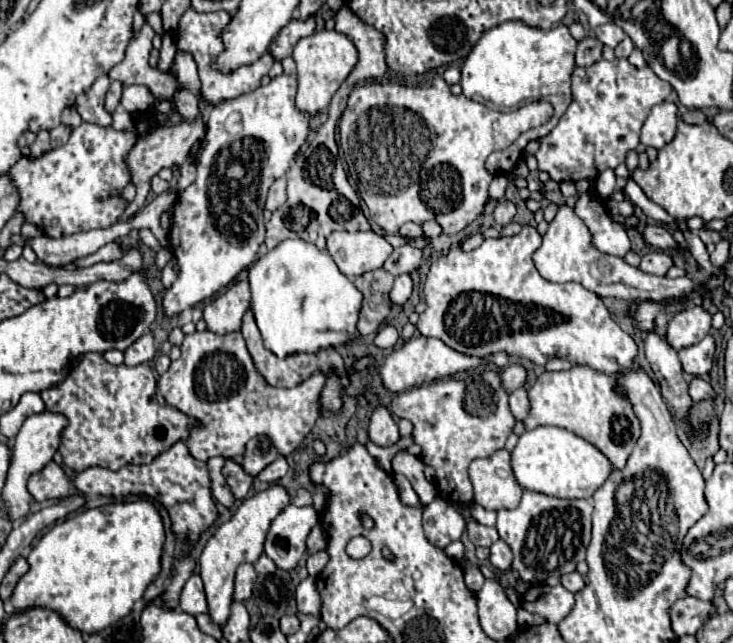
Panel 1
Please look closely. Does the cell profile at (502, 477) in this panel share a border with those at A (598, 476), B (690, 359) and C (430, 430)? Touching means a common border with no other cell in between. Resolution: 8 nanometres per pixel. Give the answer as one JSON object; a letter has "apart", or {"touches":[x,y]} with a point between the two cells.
{"A":{"touches":[513,473]},"B":"apart","C":{"touches":[468,473]}}

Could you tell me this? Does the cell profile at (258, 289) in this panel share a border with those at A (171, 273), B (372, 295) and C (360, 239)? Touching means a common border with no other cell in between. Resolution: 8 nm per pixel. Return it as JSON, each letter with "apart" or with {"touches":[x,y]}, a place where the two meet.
{"A":"apart","B":{"touches":[361,305]},"C":{"touches":[337,265]}}

